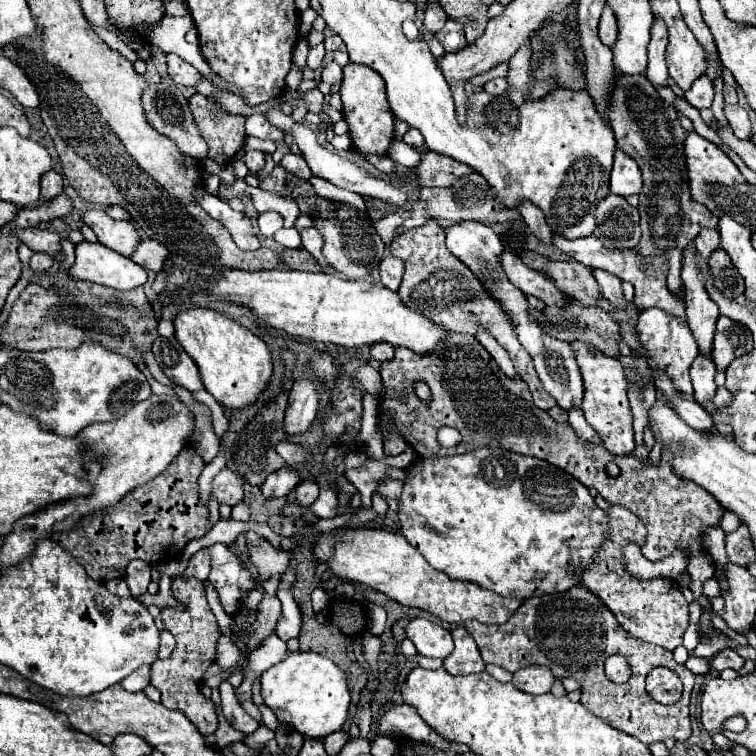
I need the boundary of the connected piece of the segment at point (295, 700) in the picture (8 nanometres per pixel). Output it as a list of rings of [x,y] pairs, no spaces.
[[[315,652],[289,654],[285,662],[265,670],[261,676],[261,696],[279,722],[313,740],[321,740],[327,734],[341,730],[351,702],[345,672],[329,658]]]

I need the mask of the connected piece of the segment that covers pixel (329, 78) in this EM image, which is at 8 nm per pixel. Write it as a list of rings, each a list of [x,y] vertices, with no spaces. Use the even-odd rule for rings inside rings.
[[[335,62],[325,64],[323,74],[321,74],[321,80],[327,82],[327,84],[331,84],[331,86],[333,86],[333,84],[339,84],[339,82],[341,82],[341,66],[335,64]]]

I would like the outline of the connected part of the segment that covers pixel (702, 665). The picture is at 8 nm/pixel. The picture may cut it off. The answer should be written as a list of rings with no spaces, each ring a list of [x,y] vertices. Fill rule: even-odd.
[[[689,658],[685,662],[685,666],[693,672],[693,674],[707,674],[711,670],[711,658]]]

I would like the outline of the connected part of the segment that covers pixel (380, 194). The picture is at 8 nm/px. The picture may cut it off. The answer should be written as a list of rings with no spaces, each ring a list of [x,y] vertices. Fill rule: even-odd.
[[[279,106],[271,108],[269,112],[265,112],[265,116],[267,116],[267,120],[271,120],[271,124],[275,124],[277,128],[281,128],[283,132],[293,134],[293,138],[295,138],[297,146],[301,148],[303,158],[305,158],[305,162],[309,164],[313,176],[319,176],[319,178],[323,178],[323,180],[335,184],[337,188],[345,188],[345,190],[357,192],[357,194],[361,194],[361,196],[365,196],[365,198],[379,198],[379,200],[385,200],[385,202],[389,202],[391,206],[403,206],[403,204],[407,202],[407,196],[405,196],[401,190],[397,190],[389,180],[377,178],[377,176],[373,176],[373,174],[367,174],[367,172],[365,172],[361,166],[357,166],[353,160],[343,158],[343,156],[339,156],[339,154],[333,154],[333,152],[325,150],[323,146],[319,146],[315,132],[313,132],[307,124],[297,124],[297,122],[293,122],[293,118],[291,116],[285,116],[285,114],[279,110]]]

